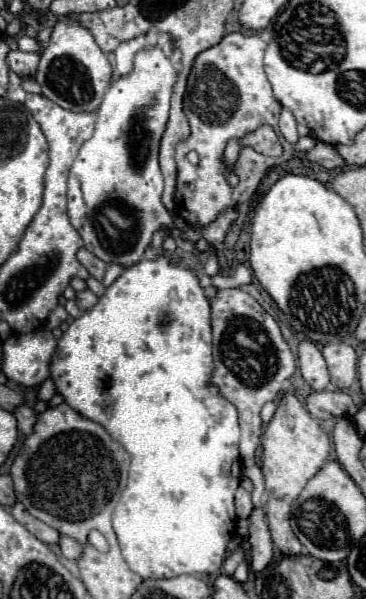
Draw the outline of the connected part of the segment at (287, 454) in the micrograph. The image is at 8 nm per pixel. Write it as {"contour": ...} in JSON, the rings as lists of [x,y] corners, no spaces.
{"contour":[[[283,395],[273,419],[269,421],[263,433],[261,471],[265,477],[265,489],[267,489],[265,517],[269,523],[271,539],[273,539],[273,545],[285,555],[299,555],[303,549],[289,525],[289,511],[297,495],[303,491],[305,483],[319,473],[321,465],[327,463],[329,451],[331,451],[331,441],[327,433],[321,429],[321,425],[317,423],[317,419],[309,415],[305,405],[295,395]]]}

